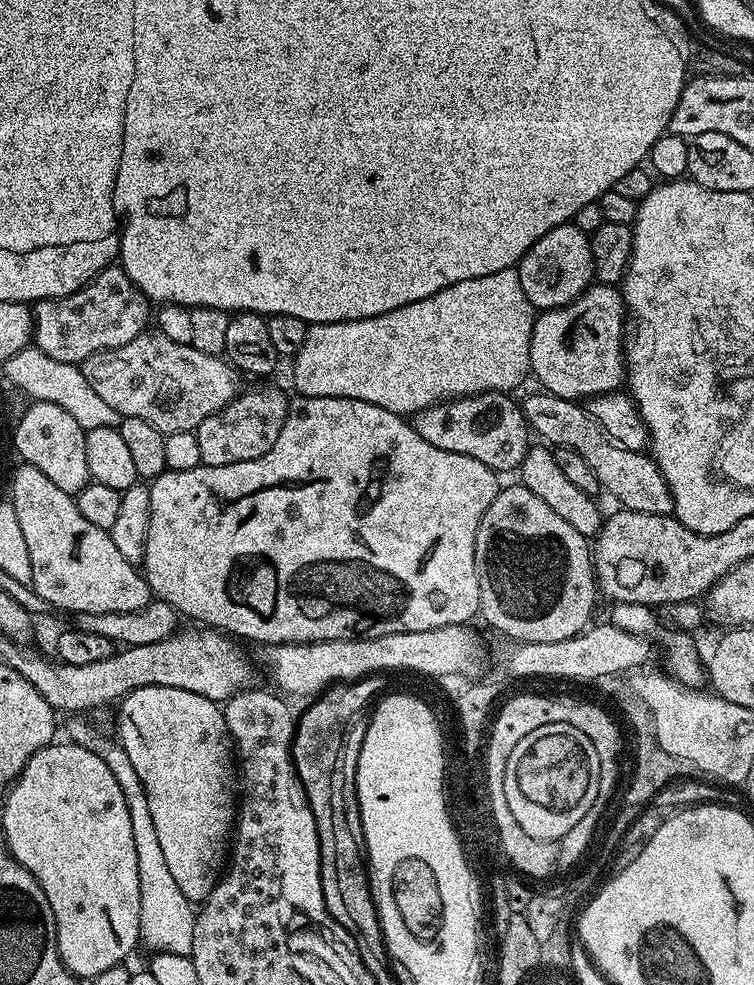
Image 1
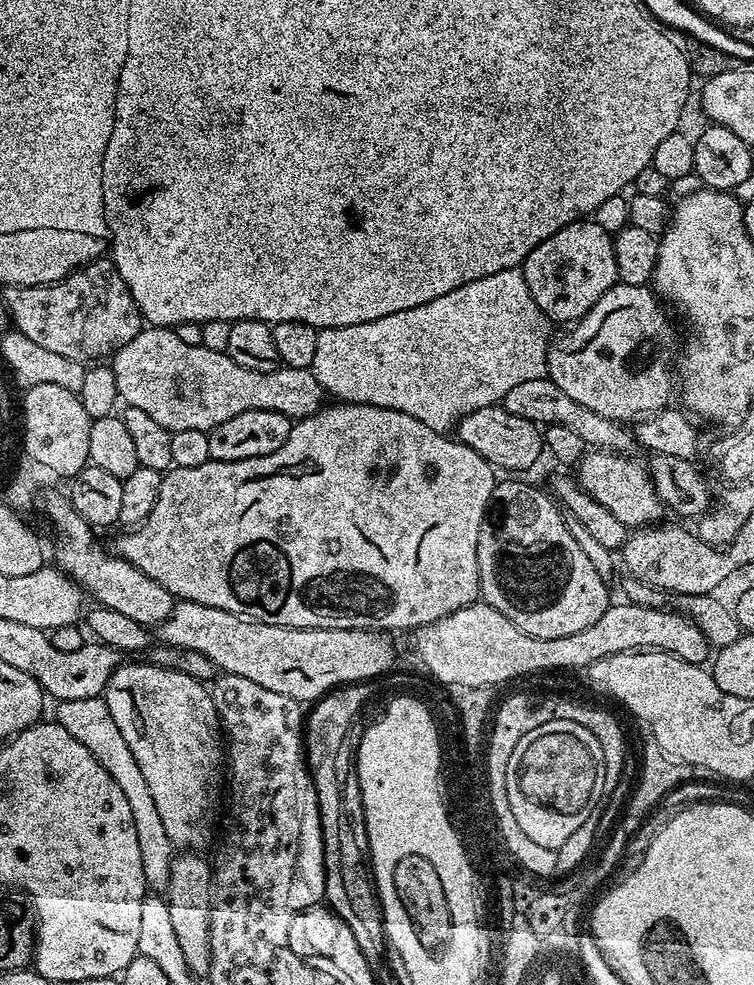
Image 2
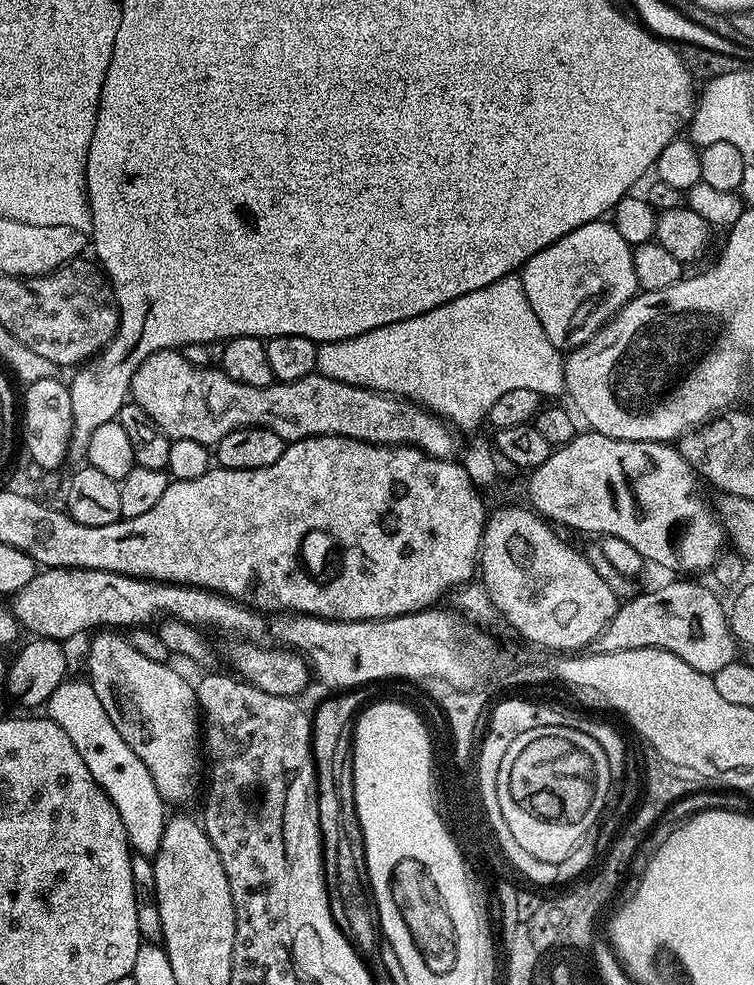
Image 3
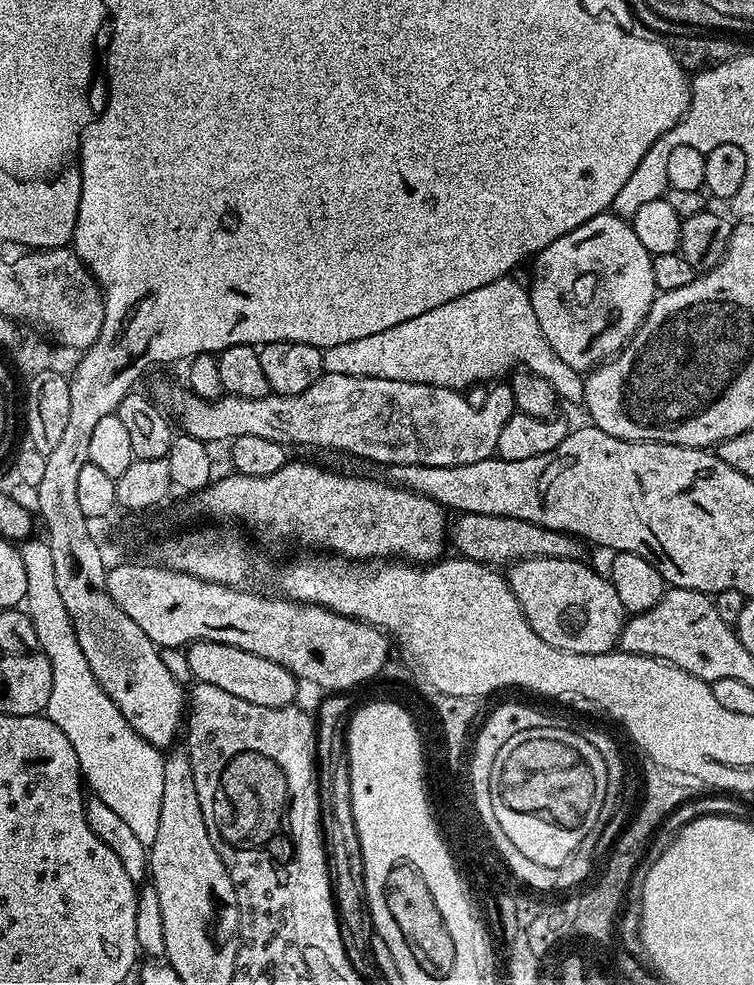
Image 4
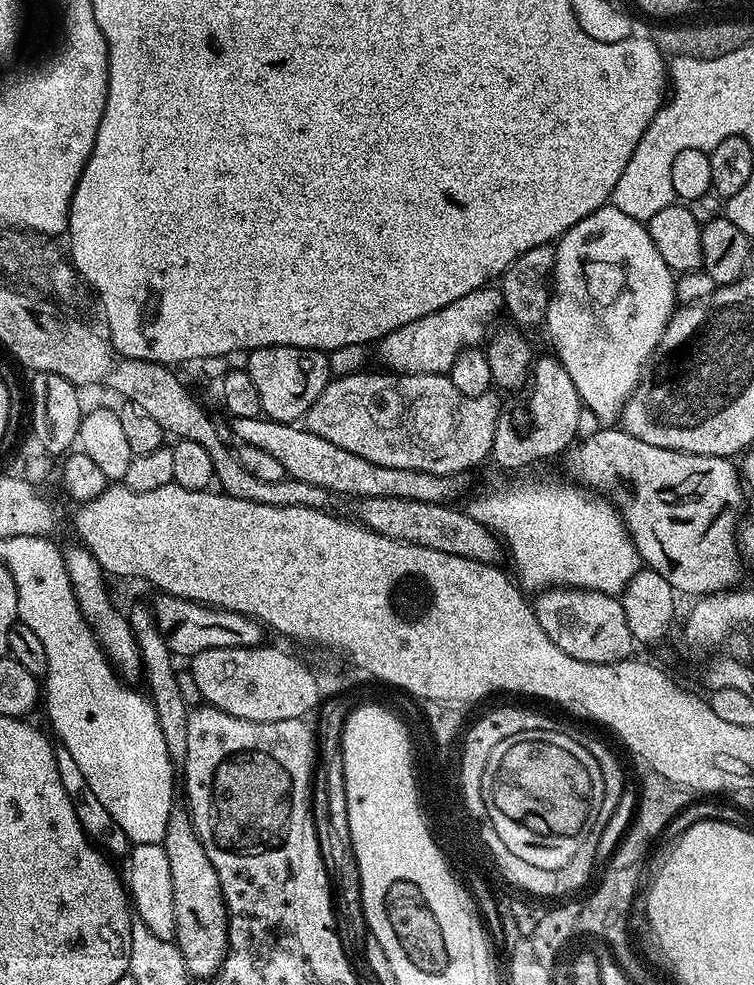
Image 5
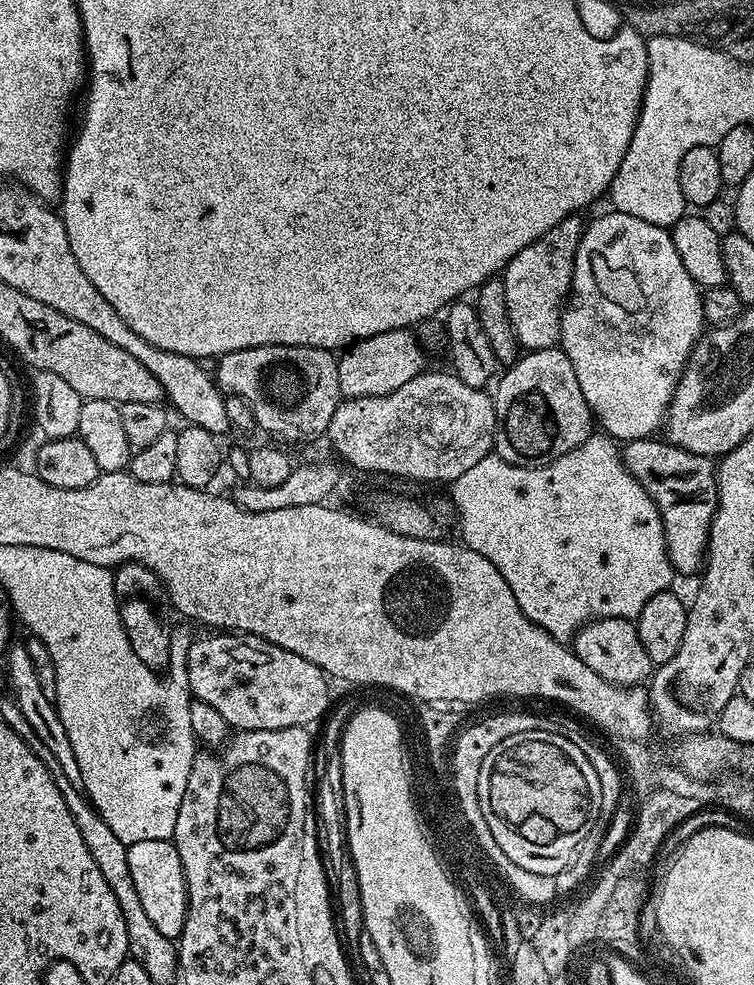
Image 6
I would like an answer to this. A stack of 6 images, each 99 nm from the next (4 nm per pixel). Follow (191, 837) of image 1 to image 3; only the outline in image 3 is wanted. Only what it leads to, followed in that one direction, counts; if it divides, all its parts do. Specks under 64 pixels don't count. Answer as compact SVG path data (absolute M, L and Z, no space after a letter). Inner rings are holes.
M100 630L95 633L96 636L92 640L92 645L88 648L88 673L87 679L90 681L94 694L98 694L98 702L102 702L102 706L106 709L106 714L110 714L110 722L114 722L114 730L118 730L118 734L122 734L122 738L126 738L126 746L130 746L130 750L134 750L134 754L138 754L138 758L142 758L142 763L146 765L146 770L150 770L150 778L154 778L154 786L158 786L158 794L164 799L165 805L172 804L188 804L196 796L196 787L201 787L202 772L200 776L200 756L202 760L202 713L196 702L196 689L191 683L184 681L184 676L180 672L175 672L171 668L171 663L162 663L151 658L146 658L141 651L136 650L131 639L123 631L120 630Z

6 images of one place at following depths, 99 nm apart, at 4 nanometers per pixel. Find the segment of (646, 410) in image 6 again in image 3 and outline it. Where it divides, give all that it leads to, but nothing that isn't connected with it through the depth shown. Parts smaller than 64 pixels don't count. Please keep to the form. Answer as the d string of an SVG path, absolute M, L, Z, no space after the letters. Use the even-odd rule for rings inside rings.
M601 218L570 230L525 262L519 278L530 298L530 310L556 348L571 350L590 342L597 330L637 295L632 250L633 245L618 234L615 224Z

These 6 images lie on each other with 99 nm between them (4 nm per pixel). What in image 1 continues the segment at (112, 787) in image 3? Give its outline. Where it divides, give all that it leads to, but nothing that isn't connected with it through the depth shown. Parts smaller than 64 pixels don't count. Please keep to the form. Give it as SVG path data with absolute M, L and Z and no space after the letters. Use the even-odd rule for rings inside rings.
M72 718L68 724L67 739L73 744L80 744L86 750L98 754L106 766L110 766L110 774L118 778L118 786L122 786L122 794L126 798L126 806L130 810L130 830L134 830L134 850L138 850L138 894L140 895L140 938L139 943L149 948L149 953L169 952L170 954L182 954L191 956L194 946L194 922L196 912L193 901L178 890L178 882L174 882L174 877L170 874L170 869L166 866L166 857L162 854L162 846L158 842L158 834L154 830L154 818L150 818L150 806L146 802L146 794L142 782L138 778L138 770L134 770L134 765L130 763L130 758L126 758L126 750L115 739L107 740L102 733L96 732L92 724L87 724L84 718Z

